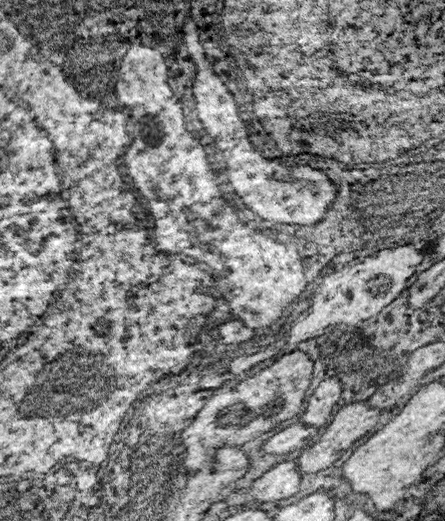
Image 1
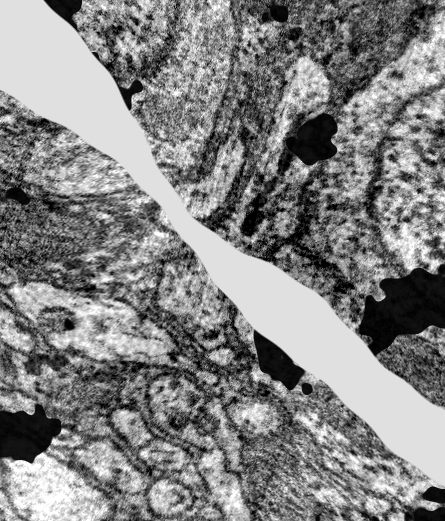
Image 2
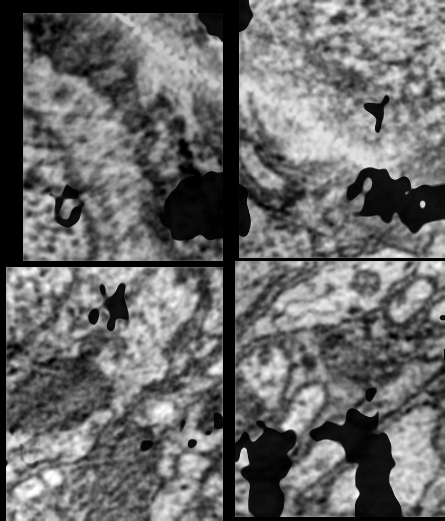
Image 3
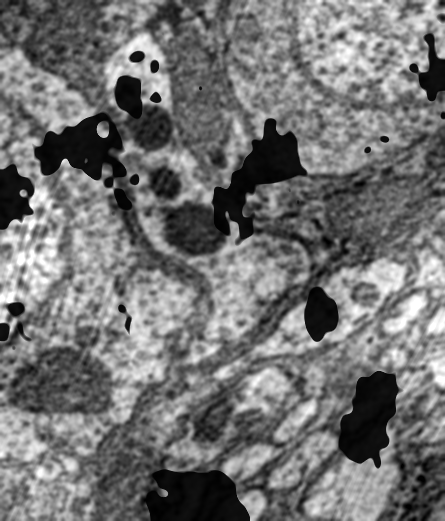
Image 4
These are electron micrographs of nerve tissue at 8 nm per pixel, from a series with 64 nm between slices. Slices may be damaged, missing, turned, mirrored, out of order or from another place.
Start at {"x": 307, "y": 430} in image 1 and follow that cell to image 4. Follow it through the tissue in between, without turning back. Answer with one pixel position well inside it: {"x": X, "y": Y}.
{"x": 242, "y": 467}

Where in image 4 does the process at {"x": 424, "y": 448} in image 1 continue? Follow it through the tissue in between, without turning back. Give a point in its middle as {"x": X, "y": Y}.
{"x": 355, "y": 491}

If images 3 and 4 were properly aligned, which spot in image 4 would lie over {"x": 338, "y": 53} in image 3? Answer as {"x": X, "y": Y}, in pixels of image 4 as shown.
{"x": 323, "y": 52}

